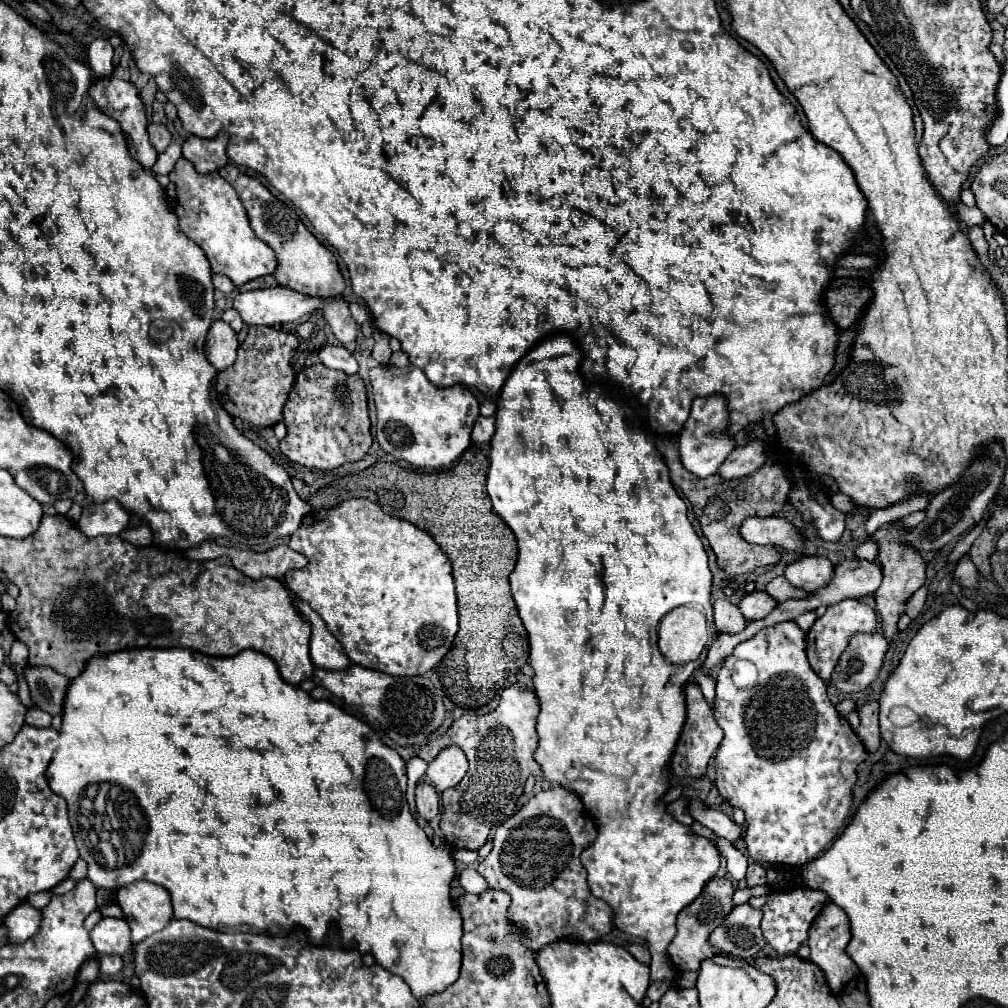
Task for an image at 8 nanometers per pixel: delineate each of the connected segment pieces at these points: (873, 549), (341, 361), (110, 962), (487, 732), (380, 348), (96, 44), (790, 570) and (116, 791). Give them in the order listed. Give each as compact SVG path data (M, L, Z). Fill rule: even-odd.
M869 539L867 543L863 543L861 547L857 547L857 557L859 559L867 559L867 561L875 561L877 559L877 545L873 539Z
M323 345L317 351L317 355L319 355L321 363L331 367L331 369L341 369L341 371L345 371L349 375L359 371L359 365L357 365L355 357L343 345Z
M101 957L99 963L101 963L101 969L99 969L101 975L115 975L123 967L121 957Z
M507 687L501 693L501 701L495 711L487 715L463 715L459 717L445 735L433 737L427 745L415 751L417 757L435 757L443 747L457 745L463 749L469 761L469 773L463 781L447 789L441 795L441 831L443 839L451 849L479 849L491 831L501 825L507 817L517 813L517 801L523 795L527 777L533 771L541 771L535 761L537 731L535 723L539 717L539 701L531 689Z
M375 329L373 331L373 339L375 339L375 347L373 347L373 357L379 361L379 363L383 363L383 365L387 365L389 363L389 357L391 357L391 347L389 347L389 337L385 335L385 333L381 333L379 329Z
M95 39L87 47L89 67L97 77L109 77L113 73L113 47L107 39Z
M803 557L785 569L785 579L799 589L815 593L833 579L833 563L825 557Z
M123 649L121 653L111 653L109 657L93 657L93 661L89 661L89 669L85 669L85 673L81 673L81 677L75 677L69 683L67 689L67 697L65 697L65 705L63 705L63 713L61 713L61 745L47 769L47 781L49 787L53 789L53 793L61 795L67 801L67 811L69 811L69 821L73 827L73 835L77 841L77 849L81 853L81 857L87 861L87 877L89 881L93 881L93 885L97 889L119 889L123 885L131 885L135 881L151 881L157 883L161 887L165 887L171 893L171 903L175 907L175 919L189 919L201 927L209 927L209 929L217 929L217 925L251 925L253 929L265 933L277 933L277 931L291 931L293 925L301 925L309 931L309 939L313 939L313 943L325 943L325 933L329 923L337 923L337 927L341 929L341 944L345 949L359 949L361 953L373 953L375 961L403 977L403 981L411 987L413 995L417 999L423 999L425 995L433 995L433 993L441 993L445 987L449 987L451 983L457 981L459 977L459 969L461 969L461 915L459 911L453 909L451 897L449 897L449 885L451 879L455 875L455 865L453 865L453 857L451 857L451 849L449 847L435 847L429 837L425 835L425 831L417 825L417 821L411 815L411 809L407 805L407 773L405 773L405 761L399 757L399 753L395 749L391 749L389 745L385 745L379 735L361 719L357 719L355 715L345 713L343 709L335 707L331 701L317 701L313 699L307 691L303 691L301 687L293 687L289 683L285 683L279 675L279 669L275 665L275 661L265 655L265 653L257 653L255 649L245 649L233 657L205 657L203 653L191 651L191 649Z

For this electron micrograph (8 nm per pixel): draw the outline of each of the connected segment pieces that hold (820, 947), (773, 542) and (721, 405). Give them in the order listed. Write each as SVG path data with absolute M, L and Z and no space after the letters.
M827 903L825 909L817 915L817 919L813 921L813 925L809 929L809 941L807 941L807 945L809 945L809 951L811 951L811 955L809 955L811 961L825 973L827 985L831 987L831 991L837 997L839 997L841 989L847 985L847 981L851 981L853 977L859 975L857 965L845 953L845 947L847 947L849 939L851 939L851 933L849 933L849 919L847 919L847 915L837 905Z
M749 517L741 525L741 535L749 543L781 547L787 553L795 553L803 547L803 533L783 517Z
M713 393L709 397L695 397L691 405L691 415L685 421L683 429L679 431L679 451L681 461L687 471L691 471L697 477L709 477L719 471L723 461L729 457L729 453L735 449L735 439L729 433L729 407L725 401L725 395Z

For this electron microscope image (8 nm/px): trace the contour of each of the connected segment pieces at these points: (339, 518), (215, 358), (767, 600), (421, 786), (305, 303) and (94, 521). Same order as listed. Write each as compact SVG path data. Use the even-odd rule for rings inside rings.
M349 499L343 501L339 505L335 505L331 511L327 511L327 515L317 513L315 517L305 515L301 529L297 533L291 535L289 547L301 555L305 555L309 559L309 565L301 571L289 571L285 573L285 585L289 587L291 593L295 593L301 601L305 601L307 605L311 605L313 611L317 611L323 621L327 623L327 629L337 637L337 641L343 645L347 657L361 667L373 669L373 671L381 671L387 675L423 675L429 669L433 669L449 651L453 637L457 633L459 627L459 615L457 615L457 595L455 595L455 583L453 583L453 575L451 575L451 561L447 559L447 555L441 551L441 547L433 541L433 537L427 531L421 531L419 527L411 525L409 521L401 521L395 517L389 517L381 511L379 505L371 503L369 499Z
M215 321L209 329L205 343L205 353L211 365L217 371L227 369L229 365L233 365L237 357L237 349L239 349L237 333L233 333L233 329L229 329L229 325L225 325L223 321Z
M753 591L753 593L745 593L737 607L741 609L741 613L747 621L755 621L755 619L767 617L775 605L777 605L777 601L771 599L765 591Z
M417 783L417 787L415 787L415 807L417 807L417 813L425 821L431 821L439 813L439 797L429 783Z
M271 287L237 293L233 307L247 325L283 325L320 310L327 298L307 297L293 289Z
M107 501L101 505L87 505L81 513L77 527L85 537L99 535L119 535L129 523L129 513L117 503Z

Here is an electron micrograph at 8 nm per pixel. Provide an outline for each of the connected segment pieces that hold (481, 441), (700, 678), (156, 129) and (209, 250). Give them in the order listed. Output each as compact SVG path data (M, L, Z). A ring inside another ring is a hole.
M479 415L475 419L475 425L473 425L473 433L471 433L471 439L473 443L477 445L487 445L491 441L495 433L495 417L483 417Z
M699 669L695 671L695 675L693 675L693 677L697 679L697 683L699 683L701 691L703 691L705 701L713 707L713 701L715 701L715 679L713 679L711 675L701 675L701 673L699 673Z
M151 123L151 125L147 127L147 131L149 131L151 145L153 145L159 153L163 153L163 151L167 149L167 145L171 143L171 133L167 131L167 127L165 127L165 125L157 125L157 123Z
M181 157L169 173L169 179L171 183L165 191L175 215L179 215L179 225L183 233L205 251L213 273L227 275L239 287L251 279L265 277L275 271L275 253L269 245L255 237L237 191L223 177L219 177L219 173L199 175L193 163Z

